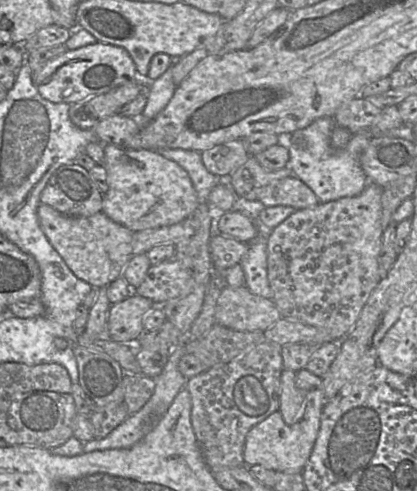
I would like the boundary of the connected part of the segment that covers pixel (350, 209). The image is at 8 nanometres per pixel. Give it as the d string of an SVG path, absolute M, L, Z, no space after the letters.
M369 182L364 190L357 196L344 197L330 202L319 203L312 207L296 209L294 213L288 216L274 229L265 231L267 243L268 281L273 292L274 299L272 301L275 303L282 317L322 328L330 339L332 339L331 342L341 341L351 331L369 296L382 278L378 263L383 234L383 227L381 223L382 194L382 188L373 182Z

